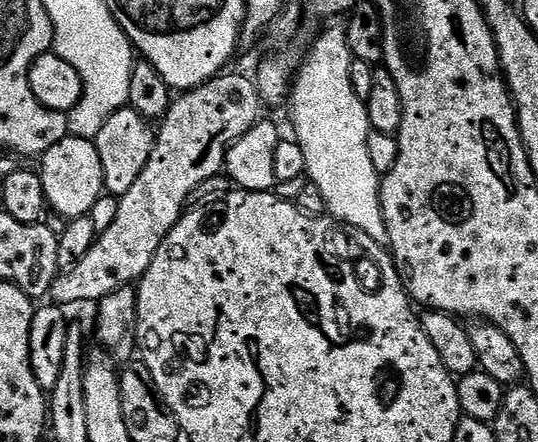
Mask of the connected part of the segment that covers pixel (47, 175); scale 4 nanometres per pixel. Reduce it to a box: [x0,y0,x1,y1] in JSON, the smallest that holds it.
[40,137,103,219]

